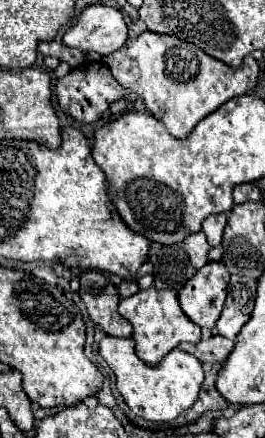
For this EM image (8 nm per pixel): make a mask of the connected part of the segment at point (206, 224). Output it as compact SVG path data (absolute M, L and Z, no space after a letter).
M226 214L208 216L208 218L202 222L202 232L206 234L210 246L220 246L224 226L226 226Z

